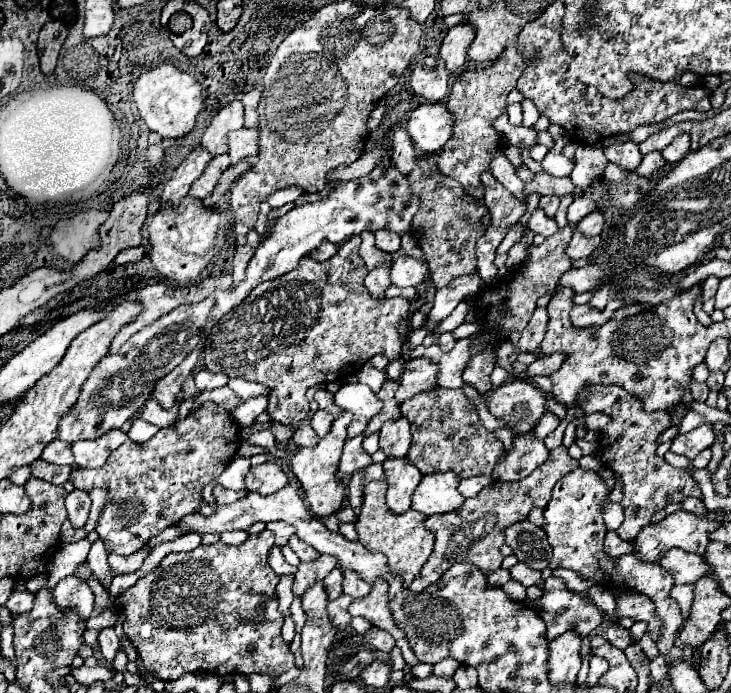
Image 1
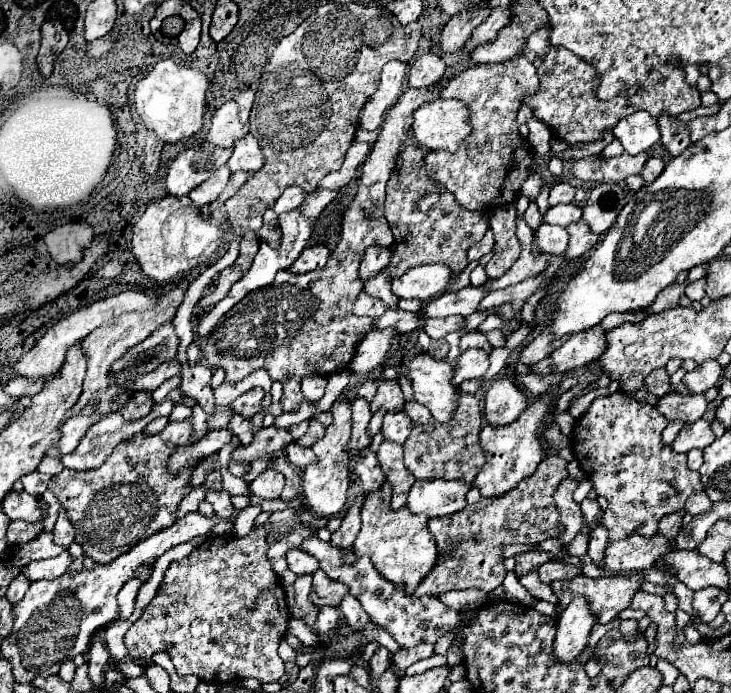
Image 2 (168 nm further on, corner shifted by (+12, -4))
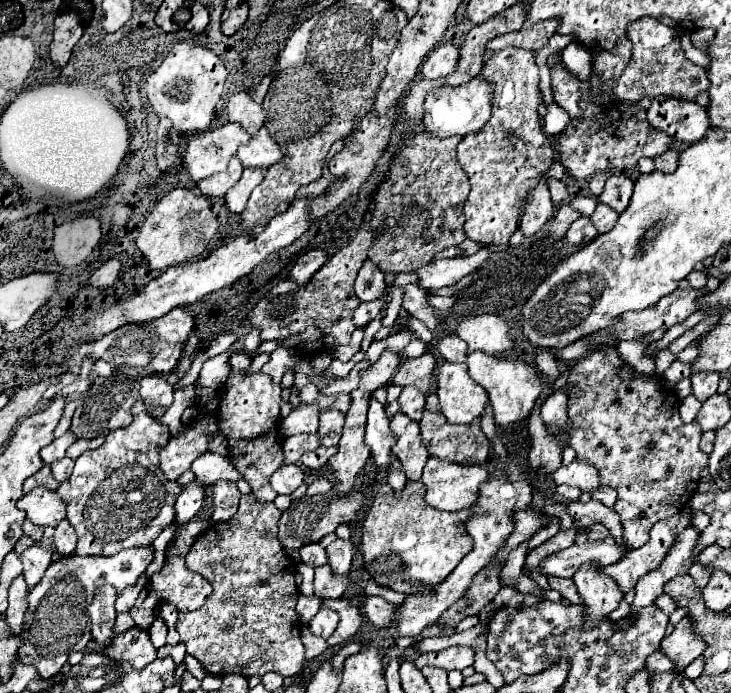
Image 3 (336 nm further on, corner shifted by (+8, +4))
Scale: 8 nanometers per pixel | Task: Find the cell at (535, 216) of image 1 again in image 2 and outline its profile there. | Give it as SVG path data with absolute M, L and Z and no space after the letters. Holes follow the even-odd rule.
M540 224L540 228L534 232L536 234L536 244L552 256L562 256L568 246L568 230L562 226L550 226L550 224Z

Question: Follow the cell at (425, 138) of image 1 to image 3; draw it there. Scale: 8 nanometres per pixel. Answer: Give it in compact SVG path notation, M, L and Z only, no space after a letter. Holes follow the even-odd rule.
M472 78L466 84L460 84L456 88L436 88L426 98L426 116L424 126L428 132L448 138L448 136L466 136L472 132L478 132L490 118L490 98L492 98L492 86L482 78Z

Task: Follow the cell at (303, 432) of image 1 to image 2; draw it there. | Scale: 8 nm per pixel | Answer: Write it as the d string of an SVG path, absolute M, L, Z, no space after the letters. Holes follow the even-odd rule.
M290 444L286 448L286 456L298 468L306 468L308 464L314 464L316 462L316 454L310 448L302 448L298 444Z

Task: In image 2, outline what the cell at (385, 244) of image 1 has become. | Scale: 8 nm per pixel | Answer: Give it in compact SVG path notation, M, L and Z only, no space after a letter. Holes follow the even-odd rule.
M372 246L366 250L364 260L360 262L358 268L358 276L362 282L370 280L372 276L376 276L376 272L384 270L390 262L390 248L382 248L382 246Z

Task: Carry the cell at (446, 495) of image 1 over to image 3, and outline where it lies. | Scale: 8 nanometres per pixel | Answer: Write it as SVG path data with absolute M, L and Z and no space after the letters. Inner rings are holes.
M430 458L424 466L422 484L426 486L424 500L432 508L456 512L470 508L478 498L478 486L488 478L484 466L460 466Z

